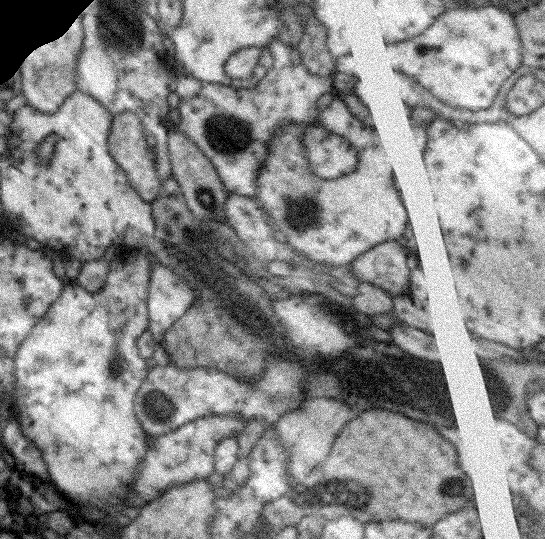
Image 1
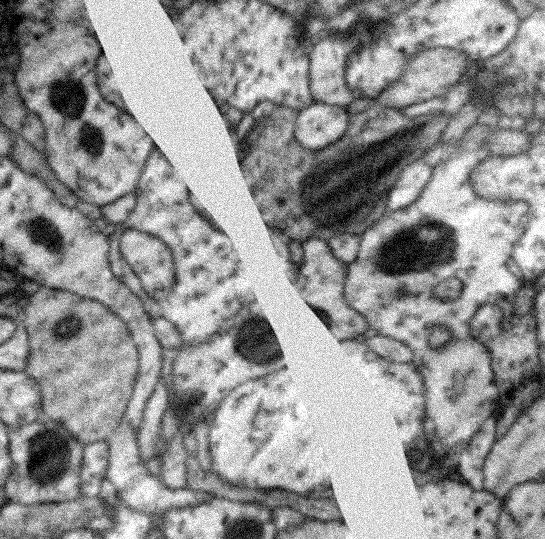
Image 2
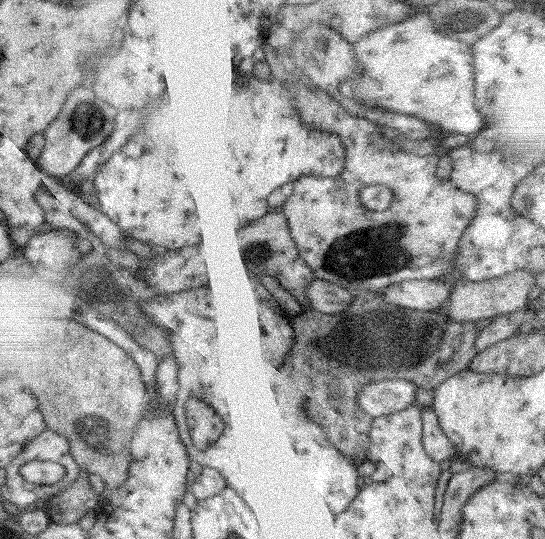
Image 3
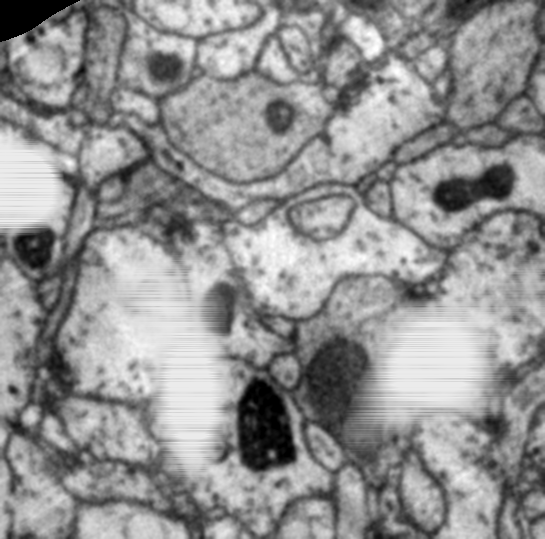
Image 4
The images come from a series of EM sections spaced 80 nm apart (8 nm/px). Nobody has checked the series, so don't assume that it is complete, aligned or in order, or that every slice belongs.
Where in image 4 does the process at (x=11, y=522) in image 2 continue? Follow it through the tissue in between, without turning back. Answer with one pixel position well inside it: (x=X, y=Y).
(x=104, y=37)

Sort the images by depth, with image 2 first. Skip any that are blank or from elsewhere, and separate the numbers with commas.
2, 4, 3, 1

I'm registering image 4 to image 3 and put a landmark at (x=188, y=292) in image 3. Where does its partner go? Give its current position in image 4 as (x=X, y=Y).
(x=231, y=271)

